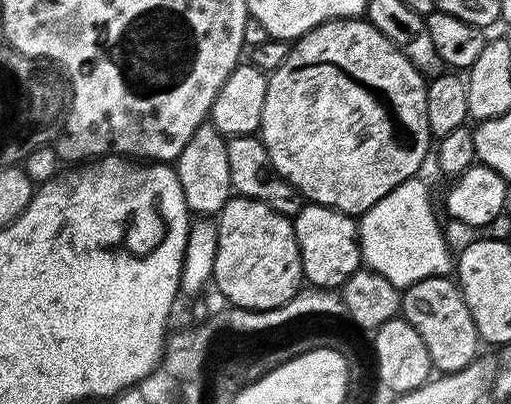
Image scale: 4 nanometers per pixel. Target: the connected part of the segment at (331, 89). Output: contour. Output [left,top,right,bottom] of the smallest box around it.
[258,18,433,218]

